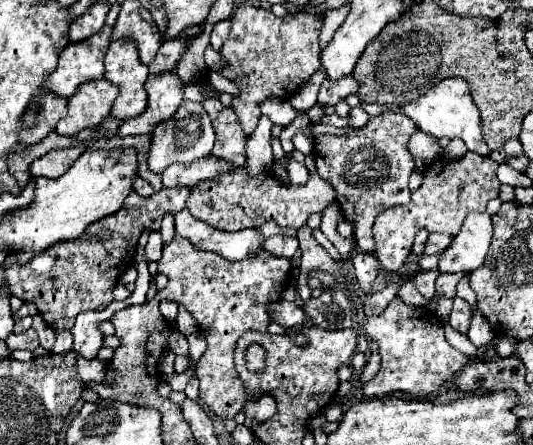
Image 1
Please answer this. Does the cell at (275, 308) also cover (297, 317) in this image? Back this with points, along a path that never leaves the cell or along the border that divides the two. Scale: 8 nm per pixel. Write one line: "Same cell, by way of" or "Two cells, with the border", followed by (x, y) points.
Same cell, by way of (285, 313)

